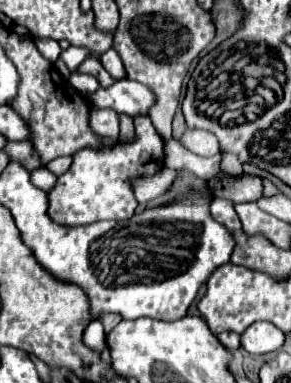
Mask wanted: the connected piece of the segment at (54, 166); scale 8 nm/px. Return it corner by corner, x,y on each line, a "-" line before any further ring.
59,157
59,159
49,161
45,167
47,167
51,173
61,175
61,173
65,173
65,171
69,169
69,165
71,165
71,157

